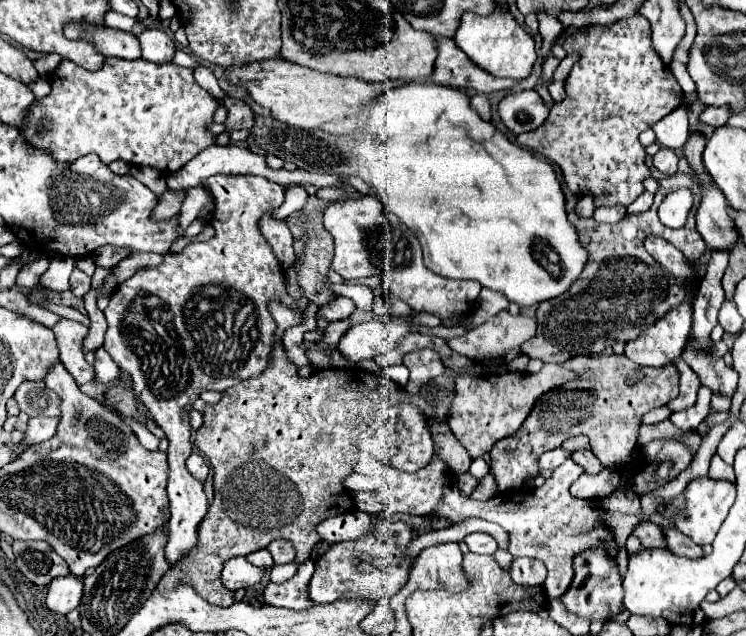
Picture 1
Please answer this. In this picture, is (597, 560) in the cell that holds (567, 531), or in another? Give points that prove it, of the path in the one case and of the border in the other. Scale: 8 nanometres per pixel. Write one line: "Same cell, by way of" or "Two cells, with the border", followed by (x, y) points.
Two cells, with the border (570, 589), (574, 579), (574, 558), (585, 551), (602, 549), (606, 556), (609, 556), (611, 561), (616, 564)

